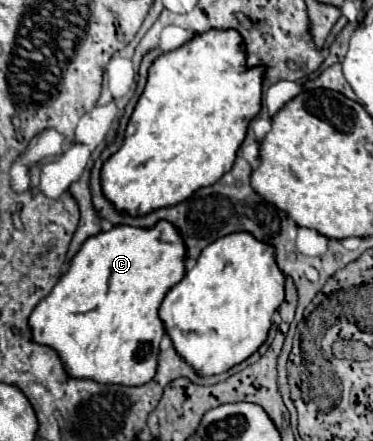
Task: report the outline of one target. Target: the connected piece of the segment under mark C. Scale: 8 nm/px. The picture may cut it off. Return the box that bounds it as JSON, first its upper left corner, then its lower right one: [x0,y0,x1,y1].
[30,220,186,386]

